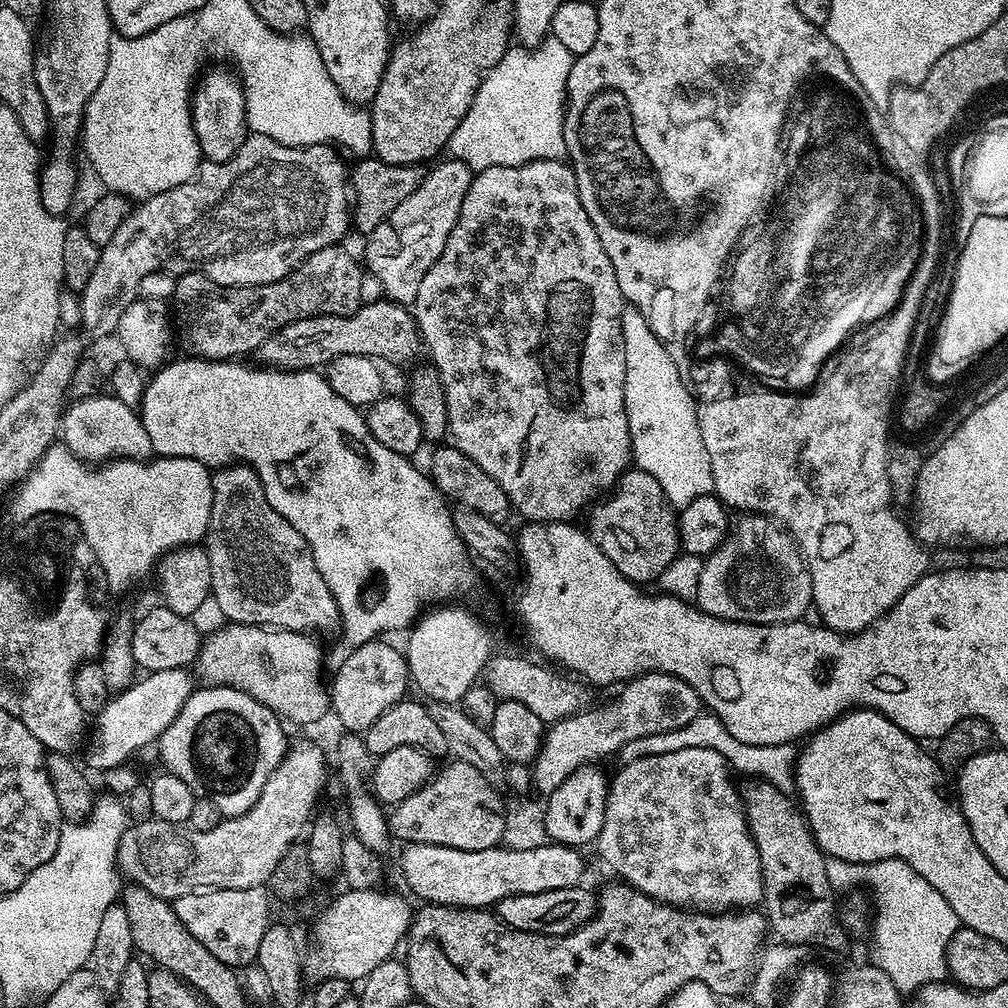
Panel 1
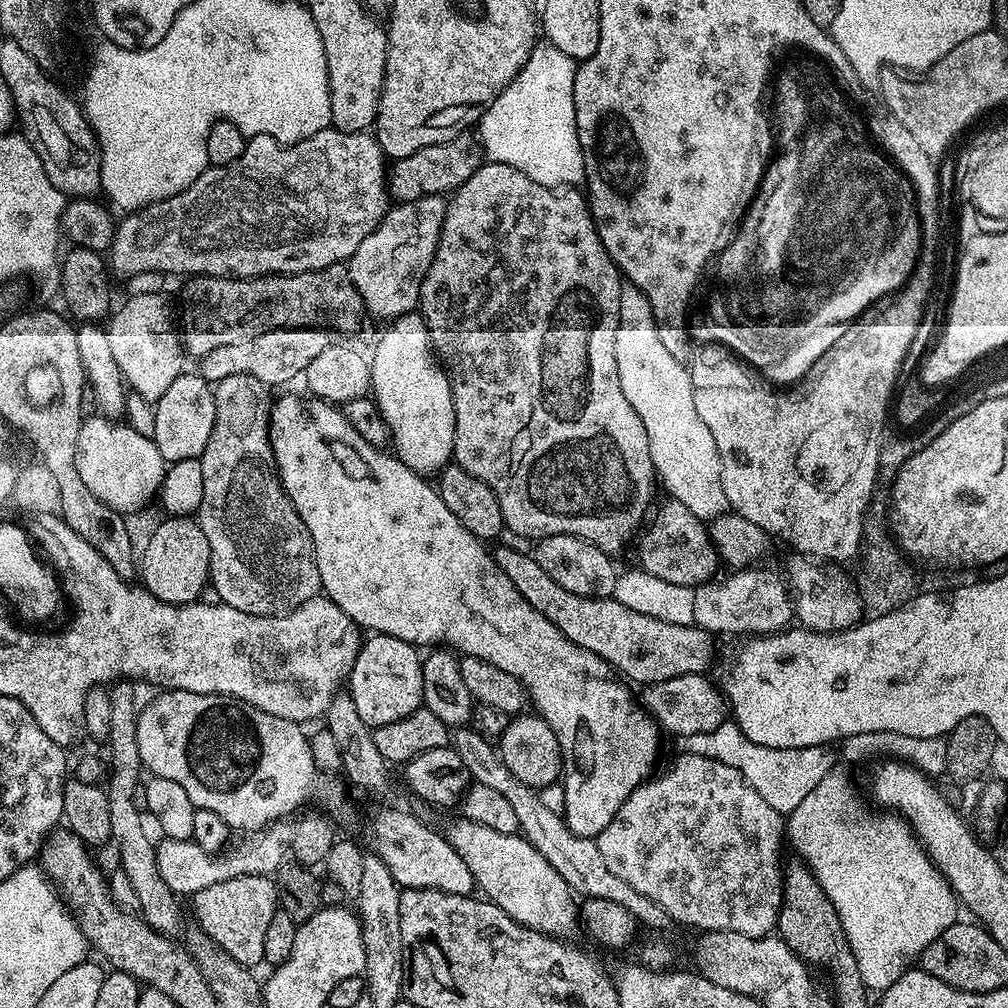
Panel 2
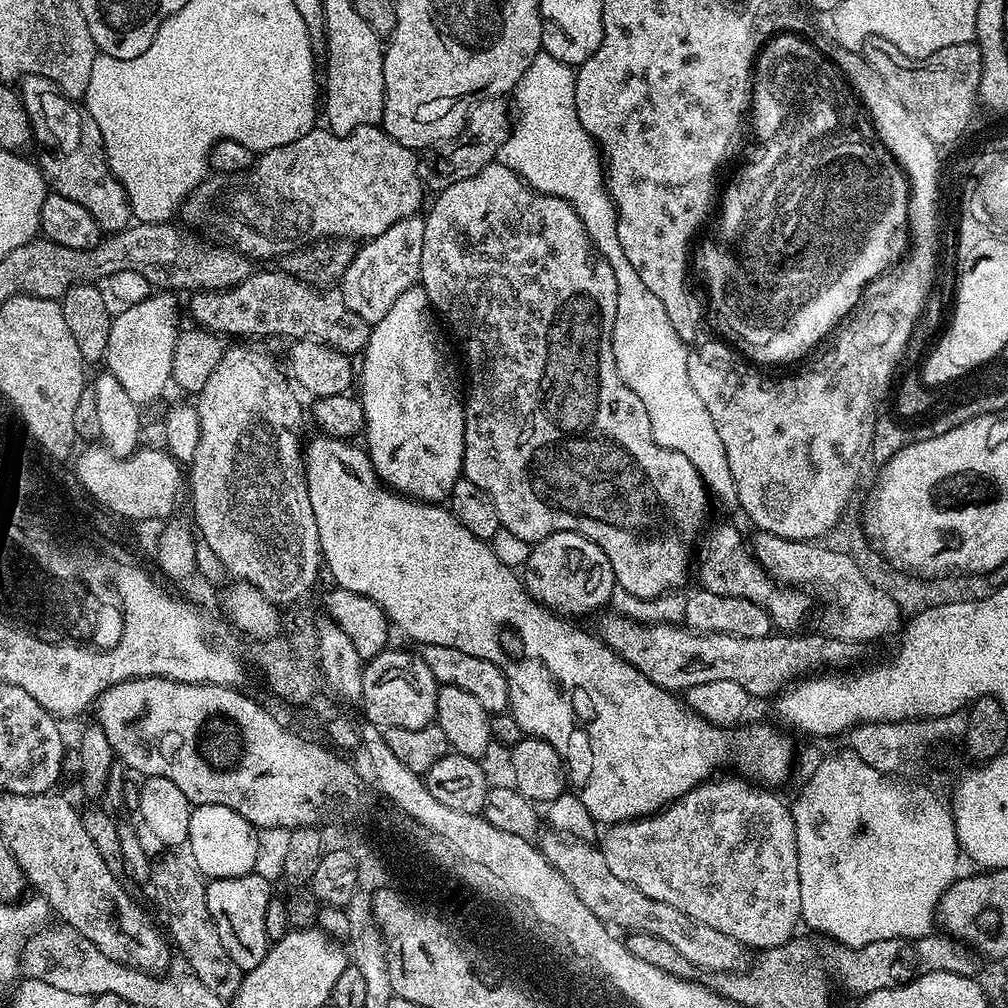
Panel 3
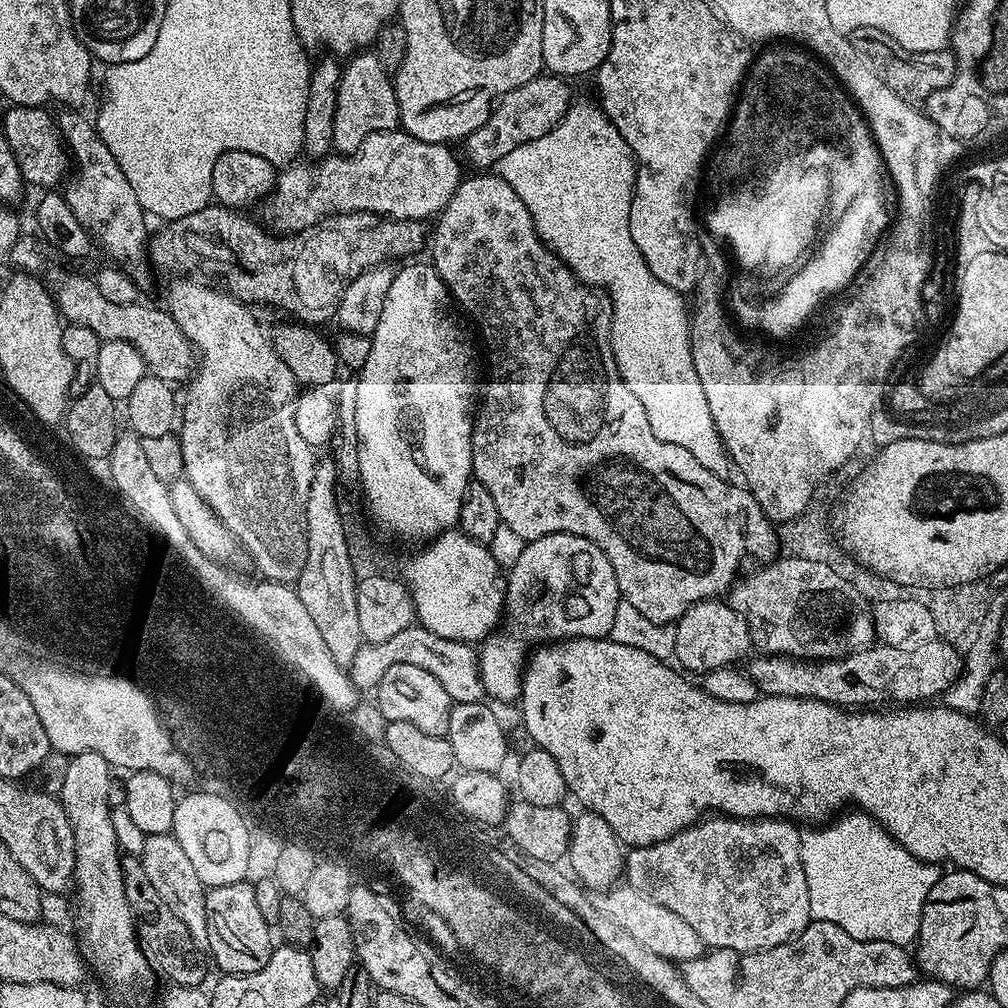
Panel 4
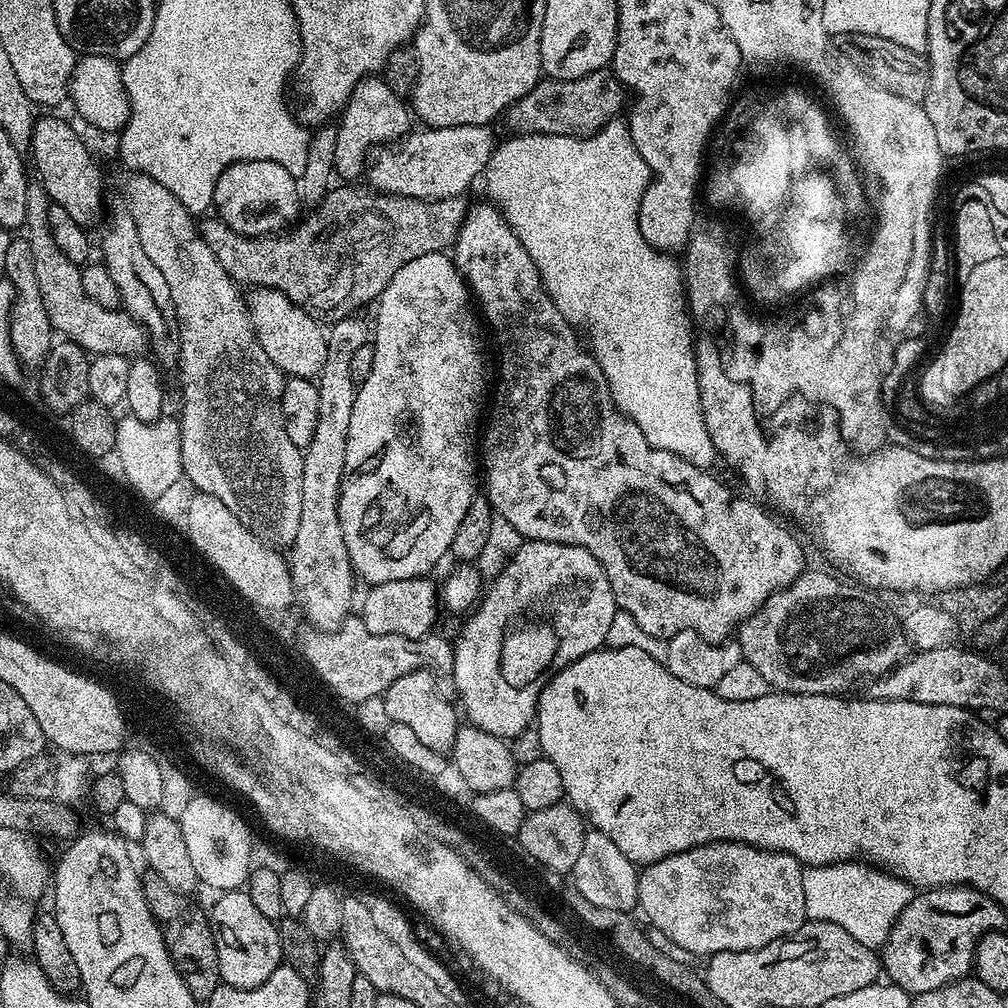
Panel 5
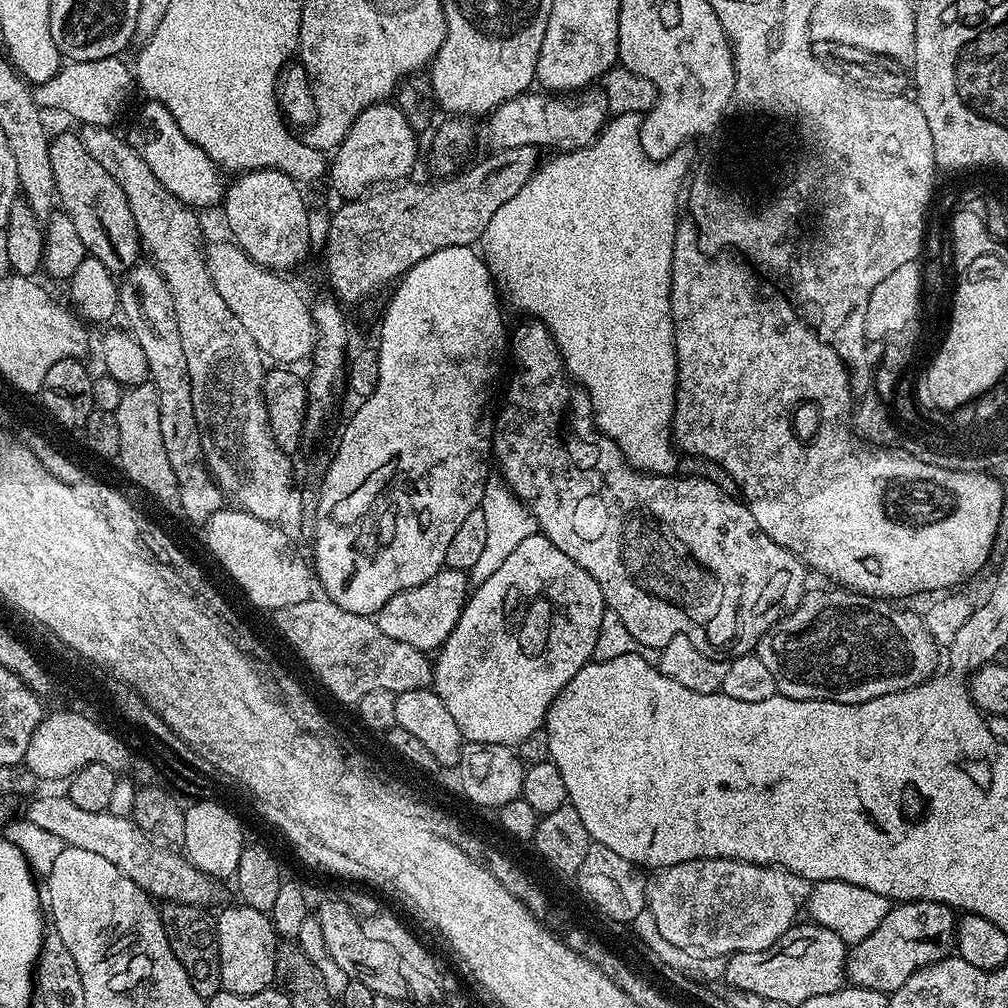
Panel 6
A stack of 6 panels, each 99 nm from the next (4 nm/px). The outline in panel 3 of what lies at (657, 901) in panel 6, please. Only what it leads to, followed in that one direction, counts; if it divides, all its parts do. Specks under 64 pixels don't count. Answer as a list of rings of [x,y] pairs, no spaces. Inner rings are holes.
[[[735,778],[736,780],[715,779],[709,779],[697,788],[692,788],[686,795],[679,796],[673,804],[661,808],[659,812],[647,818],[637,818],[631,822],[611,825],[605,831],[608,833],[605,834],[604,841],[599,841],[600,853],[606,858],[606,866],[610,870],[610,874],[614,874],[614,878],[622,878],[622,882],[630,882],[630,886],[642,890],[642,894],[646,894],[646,898],[666,902],[666,906],[674,906],[674,910],[682,910],[682,914],[694,918],[694,922],[702,922],[702,926],[710,926],[722,934],[734,938],[743,944],[745,949],[763,950],[787,944],[797,931],[797,929],[795,930],[796,924],[801,923],[800,903],[802,902],[802,890],[798,882],[798,846],[794,834],[792,809],[772,793],[775,791],[765,790],[760,786],[749,786],[740,778]]]

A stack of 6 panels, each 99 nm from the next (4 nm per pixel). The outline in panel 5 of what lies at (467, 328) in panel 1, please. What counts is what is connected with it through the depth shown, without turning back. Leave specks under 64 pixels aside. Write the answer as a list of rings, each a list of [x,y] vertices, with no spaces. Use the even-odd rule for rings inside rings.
[[[473,203],[469,207],[460,233],[456,236],[454,259],[457,270],[468,281],[469,289],[486,324],[488,319],[489,326],[500,335],[500,381],[496,384],[492,413],[489,416],[487,413],[486,423],[482,428],[482,484],[483,487],[484,484],[488,487],[486,495],[492,503],[493,513],[506,518],[506,522],[510,522],[510,526],[514,526],[514,530],[518,530],[524,540],[545,540],[582,546],[582,550],[590,550],[590,554],[598,558],[602,570],[606,570],[606,578],[610,578],[617,609],[632,615],[634,622],[638,622],[638,626],[642,626],[646,634],[654,634],[654,638],[669,641],[674,634],[690,630],[712,644],[727,641],[731,637],[728,635],[731,632],[733,635],[774,593],[790,586],[800,577],[800,573],[805,571],[803,546],[774,517],[768,516],[766,509],[759,508],[754,501],[747,500],[744,496],[735,496],[722,481],[711,476],[711,471],[694,466],[666,450],[658,450],[650,446],[650,442],[646,442],[636,423],[617,410],[600,363],[593,358],[591,351],[586,350],[585,341],[576,337],[577,329],[552,305],[552,299],[540,282],[540,275],[530,254],[526,254],[526,246],[518,242],[518,234],[514,234],[499,207],[495,203],[487,203]]]

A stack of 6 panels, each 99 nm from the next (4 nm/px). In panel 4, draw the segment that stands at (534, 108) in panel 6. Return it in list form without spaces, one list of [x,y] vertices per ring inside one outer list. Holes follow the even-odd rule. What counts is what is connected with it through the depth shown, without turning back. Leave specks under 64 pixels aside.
[[[403,130],[371,132],[354,153],[329,154],[317,164],[296,162],[285,167],[277,175],[276,187],[263,201],[263,223],[273,233],[291,236],[293,232],[301,232],[311,224],[323,220],[325,216],[338,212],[372,212],[389,220],[427,221],[427,216],[435,217],[444,209],[446,202],[450,202],[454,190],[460,185],[460,164],[452,150],[446,144],[422,142]]]

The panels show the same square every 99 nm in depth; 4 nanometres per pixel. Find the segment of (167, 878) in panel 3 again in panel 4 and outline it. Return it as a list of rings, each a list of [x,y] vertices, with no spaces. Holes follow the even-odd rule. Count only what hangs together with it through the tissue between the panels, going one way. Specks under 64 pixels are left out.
[[[171,831],[154,833],[145,838],[145,850],[139,856],[142,867],[150,877],[150,882],[158,890],[162,902],[186,922],[186,928],[197,942],[207,941],[208,938],[208,911],[206,910],[206,886],[202,878],[198,878],[186,850],[182,850],[182,842],[173,836]]]

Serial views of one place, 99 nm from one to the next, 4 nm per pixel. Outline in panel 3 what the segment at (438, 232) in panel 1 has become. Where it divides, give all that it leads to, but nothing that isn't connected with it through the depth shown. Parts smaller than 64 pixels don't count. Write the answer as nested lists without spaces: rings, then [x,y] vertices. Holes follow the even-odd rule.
[[[407,216],[356,248],[356,256],[344,271],[338,287],[346,306],[350,306],[350,310],[354,310],[358,318],[371,325],[382,322],[396,299],[406,294],[406,290],[417,287],[422,262],[423,233],[424,216]]]

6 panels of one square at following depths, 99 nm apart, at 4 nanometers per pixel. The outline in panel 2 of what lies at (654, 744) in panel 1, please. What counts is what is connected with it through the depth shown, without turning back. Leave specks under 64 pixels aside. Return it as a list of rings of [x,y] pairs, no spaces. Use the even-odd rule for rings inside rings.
[[[731,719],[722,722],[716,730],[706,730],[706,734],[690,734],[681,736],[675,741],[676,752],[702,758],[714,758],[714,762],[722,762],[722,766],[734,766],[742,778],[766,801],[769,806],[782,814],[792,812],[806,794],[826,778],[836,767],[837,753],[827,744],[818,746],[802,746],[801,748],[771,748],[758,746],[758,742],[750,742],[746,734]]]

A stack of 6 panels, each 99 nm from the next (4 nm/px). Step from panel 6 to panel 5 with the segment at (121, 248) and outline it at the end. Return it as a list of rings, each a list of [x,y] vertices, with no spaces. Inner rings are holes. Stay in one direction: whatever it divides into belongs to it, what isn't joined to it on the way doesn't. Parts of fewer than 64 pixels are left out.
[[[44,115],[37,119],[32,131],[30,164],[36,167],[35,179],[46,190],[49,201],[62,206],[62,210],[66,210],[74,222],[91,226],[96,219],[101,219],[100,199],[104,196],[104,176],[91,150],[84,145],[83,138],[66,121]]]

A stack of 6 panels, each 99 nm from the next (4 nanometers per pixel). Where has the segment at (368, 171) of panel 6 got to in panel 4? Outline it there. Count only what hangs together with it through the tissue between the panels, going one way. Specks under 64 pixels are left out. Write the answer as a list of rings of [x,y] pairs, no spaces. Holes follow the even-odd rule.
[[[361,50],[355,53],[343,65],[340,73],[337,110],[334,111],[333,149],[340,154],[354,153],[371,132],[391,132],[399,123],[398,98],[393,77],[384,69],[382,62],[378,62],[375,51]]]

